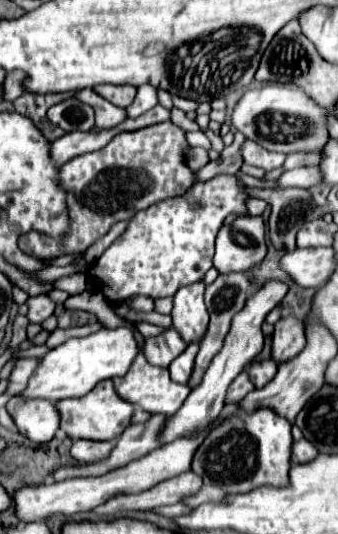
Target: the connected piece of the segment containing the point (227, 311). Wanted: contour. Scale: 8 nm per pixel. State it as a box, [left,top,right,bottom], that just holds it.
[189,273,251,387]

